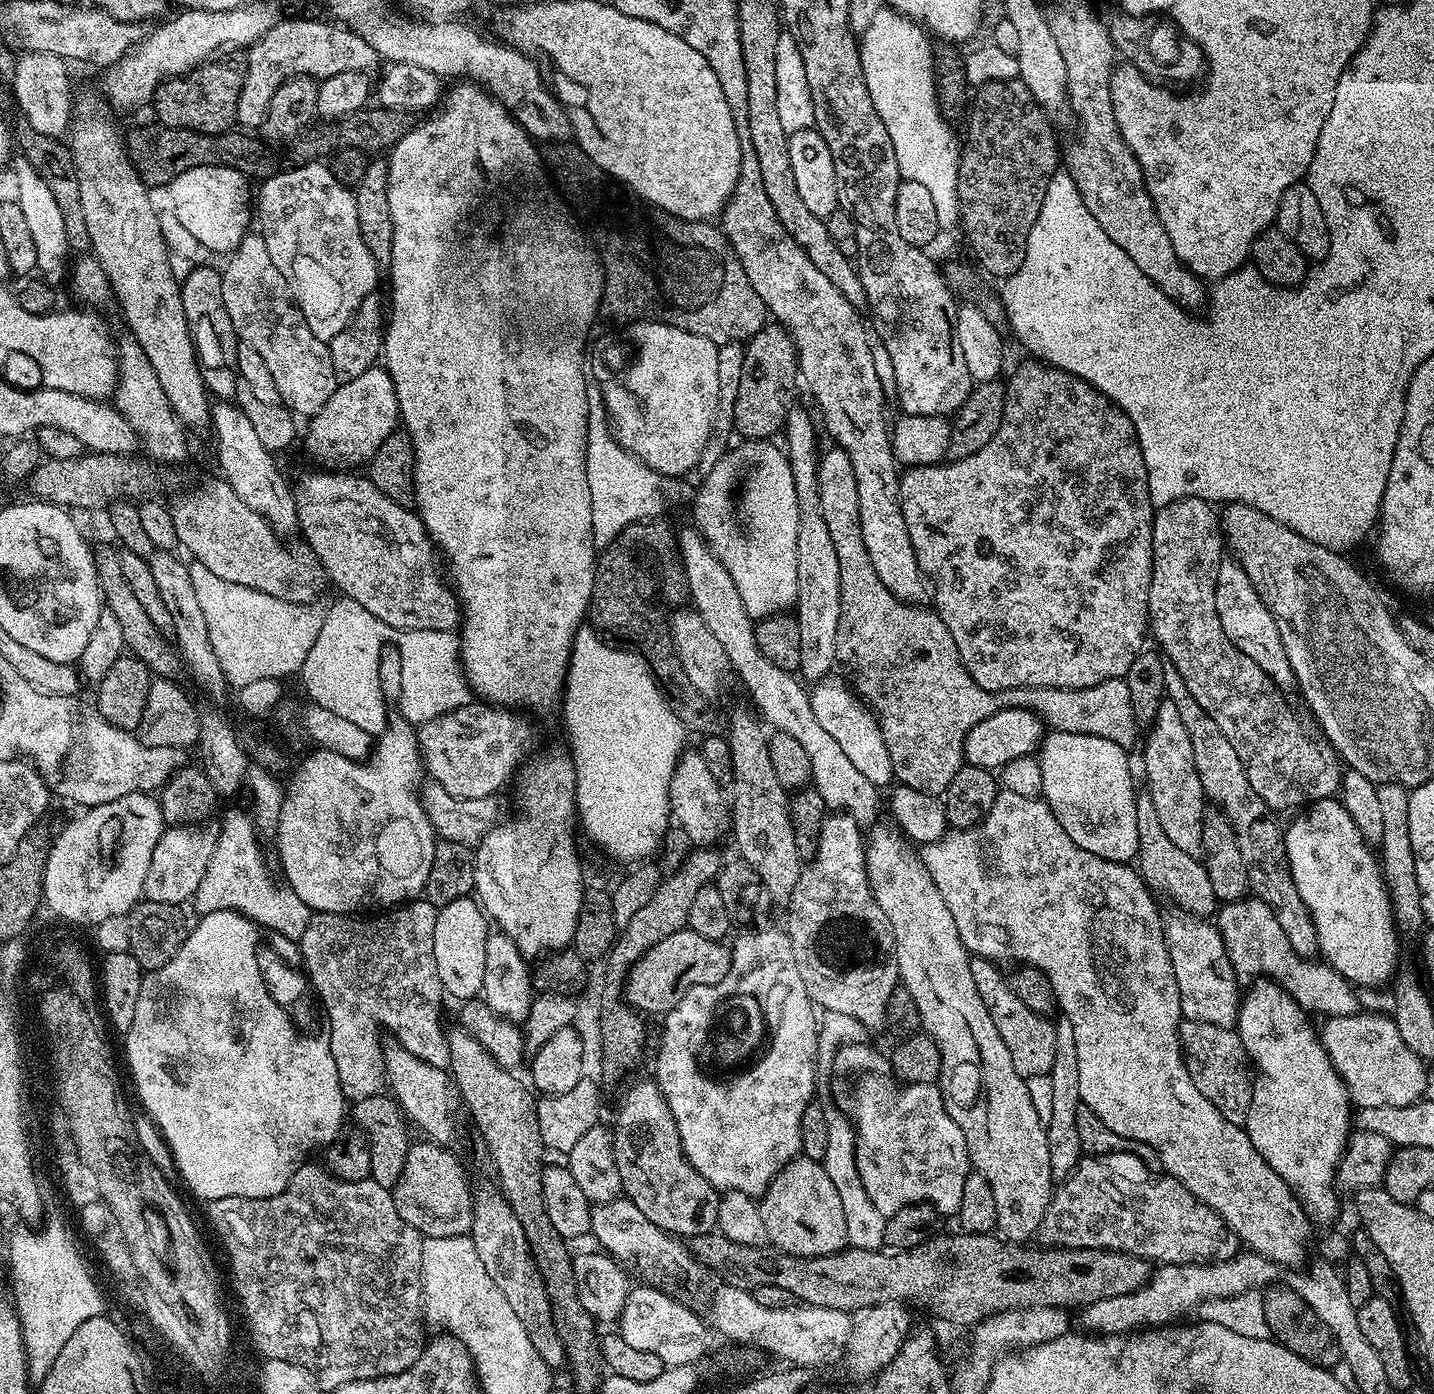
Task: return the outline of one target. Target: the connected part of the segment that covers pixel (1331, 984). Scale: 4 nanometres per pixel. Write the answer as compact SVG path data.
M1245 898L1229 904L1221 903L1215 913L1214 923L1222 934L1232 968L1241 981L1252 982L1257 977L1274 980L1305 1012L1321 1012L1321 1017L1324 1018L1352 1016L1361 1007L1360 1000L1356 997L1357 989L1349 984L1347 978L1334 971L1326 962L1300 956L1294 946L1290 946L1290 938L1286 938L1274 910L1266 906L1266 902Z

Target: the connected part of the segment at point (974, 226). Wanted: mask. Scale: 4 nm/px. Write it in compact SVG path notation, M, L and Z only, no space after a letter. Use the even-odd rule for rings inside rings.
M1019 78L991 81L972 97L977 102L976 112L966 122L968 133L962 136L960 149L958 224L959 227L964 227L968 248L976 255L975 263L989 277L1007 278L1022 266L1024 236L1029 236L1028 224L1032 224L1032 216L1036 216L1036 208L1040 208L1040 196L1044 196L1044 180L1048 180L1048 172L1052 172L1052 156L1059 154L1061 149L1058 147L1057 135L1048 132L1048 125L1044 124L1043 117L1031 100L1030 90Z

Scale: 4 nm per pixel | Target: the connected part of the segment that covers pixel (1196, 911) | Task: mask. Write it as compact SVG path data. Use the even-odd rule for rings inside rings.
M1137 795L1135 809L1139 836L1139 854L1136 862L1144 883L1157 895L1172 898L1181 911L1191 912L1192 915L1201 918L1211 917L1217 911L1218 901L1214 894L1213 883L1210 882L1210 876L1203 863L1197 857L1188 855L1184 850L1179 849L1167 837L1151 795Z

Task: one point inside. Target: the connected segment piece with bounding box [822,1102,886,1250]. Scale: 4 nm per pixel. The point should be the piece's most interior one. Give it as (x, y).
(865, 1225)

